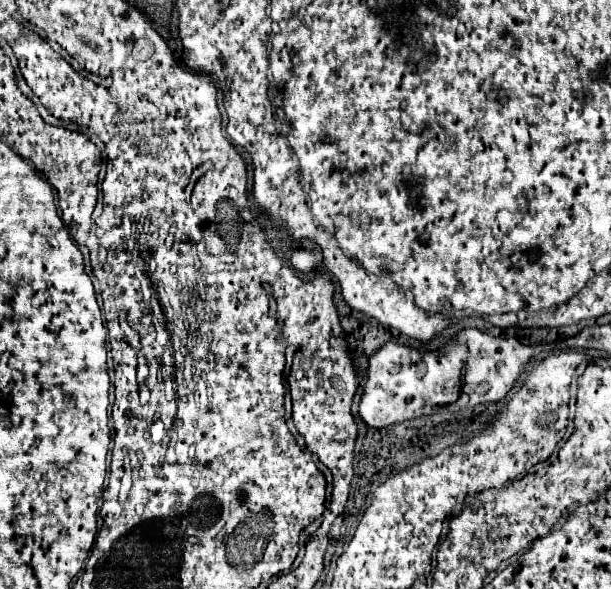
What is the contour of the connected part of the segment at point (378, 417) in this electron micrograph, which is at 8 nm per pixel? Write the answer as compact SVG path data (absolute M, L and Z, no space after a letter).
M467 328L467 330L459 332L455 344L451 346L451 350L445 352L445 356L443 356L443 352L419 352L409 346L399 346L395 342L387 342L385 346L381 346L377 352L373 352L369 356L367 380L365 380L363 396L359 402L359 416L367 426L383 428L383 426L389 426L395 422L403 422L403 420L421 416L421 414L425 414L425 408L431 404L455 402L459 398L459 388L463 388L469 394L471 404L487 404L489 400L499 402L513 388L515 372L521 374L525 364L542 351L541 346L525 345L515 337L489 336L485 332L479 332L477 328Z

